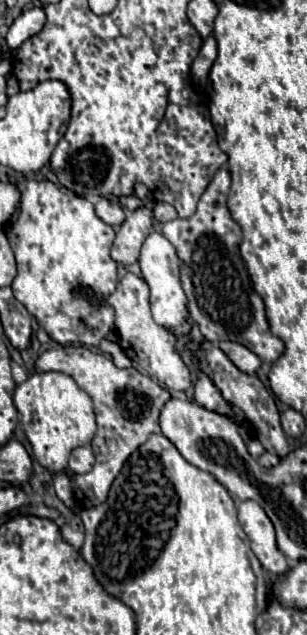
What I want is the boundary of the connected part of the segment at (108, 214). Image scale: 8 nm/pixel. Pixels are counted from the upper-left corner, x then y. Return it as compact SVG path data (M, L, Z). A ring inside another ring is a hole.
M99 198L99 200L95 202L95 212L97 212L97 216L99 216L103 222L107 222L107 224L113 226L113 228L119 228L119 226L123 224L123 220L125 220L123 208L121 208L119 202L113 200L113 198Z

